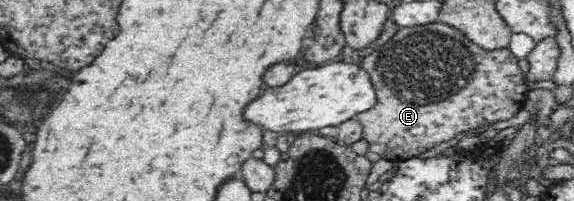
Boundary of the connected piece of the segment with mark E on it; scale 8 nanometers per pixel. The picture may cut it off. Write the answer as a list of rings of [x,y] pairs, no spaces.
[[[439,21],[426,25],[400,28],[394,37],[388,38],[388,42],[380,46],[378,50],[374,50],[374,52],[370,52],[367,56],[362,57],[362,62],[358,64],[358,67],[362,67],[370,76],[370,81],[374,84],[373,88],[376,94],[376,104],[374,104],[372,108],[369,108],[368,111],[361,112],[361,114],[355,116],[356,120],[362,125],[364,140],[367,140],[370,143],[370,150],[376,152],[376,154],[380,154],[382,159],[389,161],[404,161],[442,144],[442,142],[446,142],[446,140],[454,138],[461,132],[514,118],[514,116],[520,112],[520,109],[523,108],[525,98],[528,96],[528,91],[530,90],[526,84],[527,78],[524,78],[522,72],[518,68],[518,61],[518,58],[514,57],[508,48],[486,51],[484,48],[478,47],[478,45],[470,41],[470,39],[456,28],[450,27],[450,25],[443,24]]]

